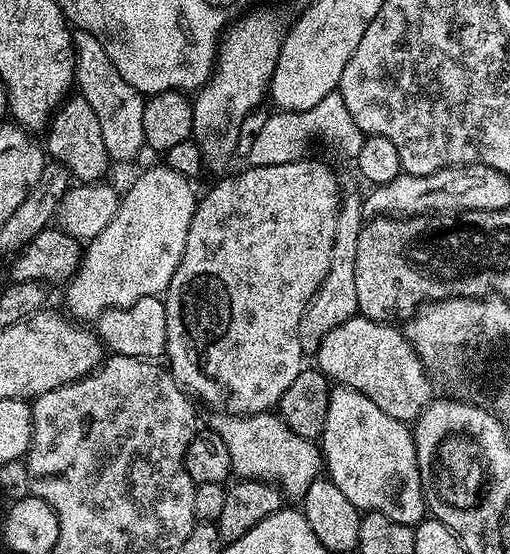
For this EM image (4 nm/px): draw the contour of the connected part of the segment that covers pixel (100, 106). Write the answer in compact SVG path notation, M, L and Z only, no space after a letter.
M79 30L74 33L75 84L78 95L93 106L97 122L101 122L101 138L105 138L105 150L112 161L131 160L145 148L145 103L144 93L139 92L113 66L102 42L93 34Z

